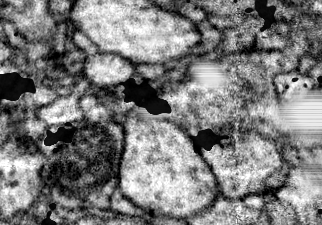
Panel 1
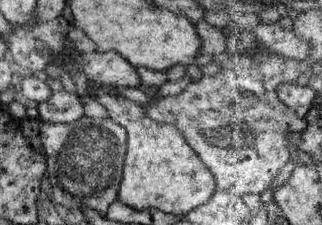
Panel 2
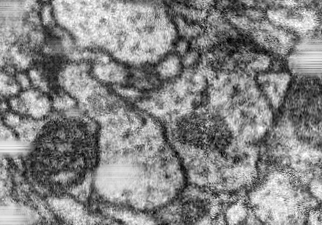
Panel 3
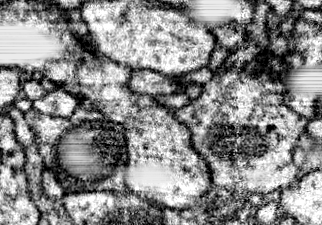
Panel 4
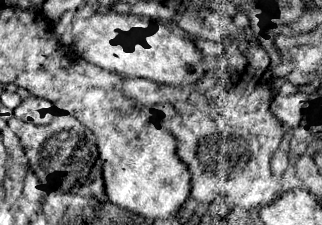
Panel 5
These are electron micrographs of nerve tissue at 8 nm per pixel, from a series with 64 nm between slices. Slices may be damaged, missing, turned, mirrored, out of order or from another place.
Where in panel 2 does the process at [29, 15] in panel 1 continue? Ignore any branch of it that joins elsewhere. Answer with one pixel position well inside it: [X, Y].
[18, 7]

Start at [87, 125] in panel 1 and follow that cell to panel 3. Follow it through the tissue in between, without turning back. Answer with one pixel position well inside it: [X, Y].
[60, 155]

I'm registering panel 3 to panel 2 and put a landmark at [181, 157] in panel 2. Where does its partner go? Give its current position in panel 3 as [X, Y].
[153, 146]

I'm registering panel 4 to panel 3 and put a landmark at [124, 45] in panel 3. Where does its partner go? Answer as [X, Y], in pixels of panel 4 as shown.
[150, 53]

